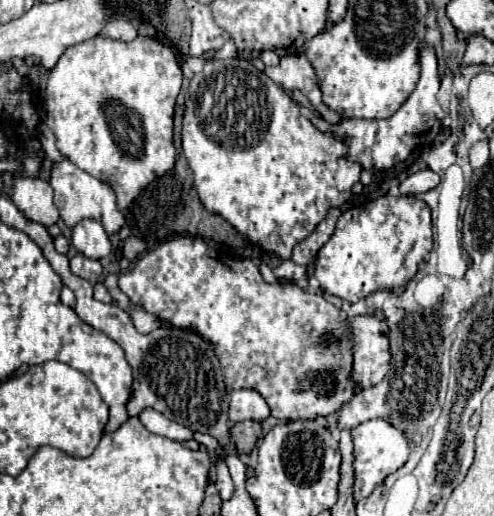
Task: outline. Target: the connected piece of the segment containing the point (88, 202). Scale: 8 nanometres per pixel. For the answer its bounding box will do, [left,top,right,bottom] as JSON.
[49,159,125,235]

